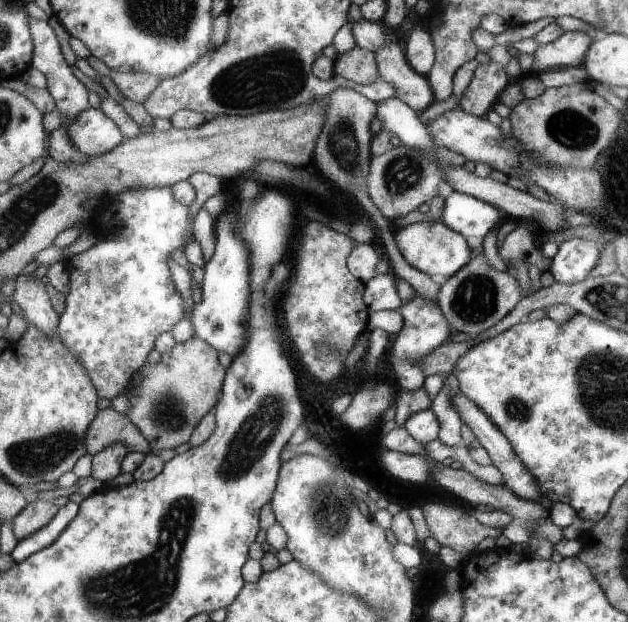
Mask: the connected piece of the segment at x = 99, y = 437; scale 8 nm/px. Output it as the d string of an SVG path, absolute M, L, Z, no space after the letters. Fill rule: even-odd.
M115 407L101 409L87 431L87 450L92 455L115 443L125 443L130 452L153 452L151 443L139 427Z

